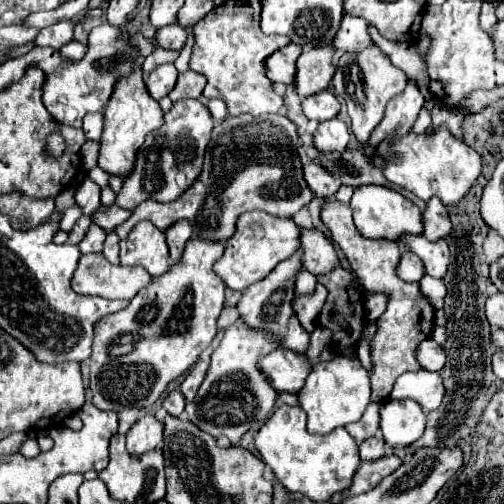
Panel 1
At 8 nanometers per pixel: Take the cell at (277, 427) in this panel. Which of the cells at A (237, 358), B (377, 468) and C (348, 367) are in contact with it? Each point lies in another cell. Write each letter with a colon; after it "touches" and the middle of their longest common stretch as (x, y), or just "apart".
A: touches (270, 415)
B: touches (351, 483)
C: touches (316, 433)

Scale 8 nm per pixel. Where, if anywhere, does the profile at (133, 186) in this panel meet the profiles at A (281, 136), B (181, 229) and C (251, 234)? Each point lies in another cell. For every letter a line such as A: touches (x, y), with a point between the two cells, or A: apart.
A: touches (190, 186)
B: apart
C: apart

